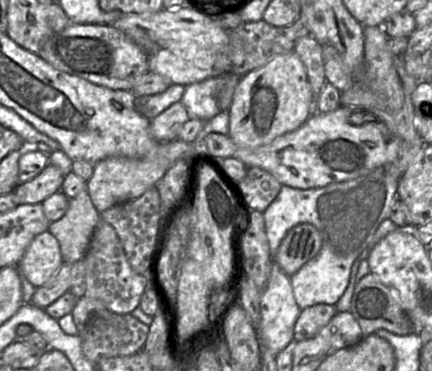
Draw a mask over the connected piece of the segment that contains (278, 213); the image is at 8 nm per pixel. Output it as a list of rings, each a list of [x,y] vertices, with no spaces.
[[[381,166],[358,178],[331,183],[321,188],[296,189],[282,185],[277,197],[263,213],[270,254],[279,247],[287,232],[298,224],[313,225],[322,237],[319,253],[290,277],[293,295],[301,310],[316,304],[336,306],[349,284],[353,264],[371,243],[380,224],[388,219],[392,204],[397,198],[398,184],[399,178],[393,177]]]

